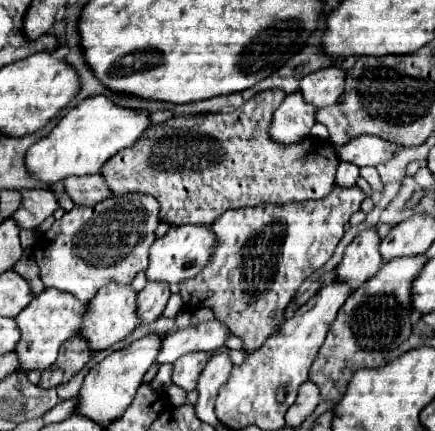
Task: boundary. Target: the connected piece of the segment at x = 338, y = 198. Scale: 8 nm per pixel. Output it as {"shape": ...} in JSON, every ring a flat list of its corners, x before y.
{"shape":[[334,186,334,190,322,200,292,202,284,206,258,204,224,212,212,226,216,232,216,248,212,252,212,260,196,278,180,284,180,296,184,300,186,310,212,308,216,320,220,320,222,324,230,324,230,332,244,342,242,350,246,354,254,352,256,348,262,348,266,338,272,336,284,322,284,310,298,292,300,284,330,260,336,250,336,244,344,236,344,226,348,224,350,216,360,210,360,202,364,198,366,194,358,186]]}

